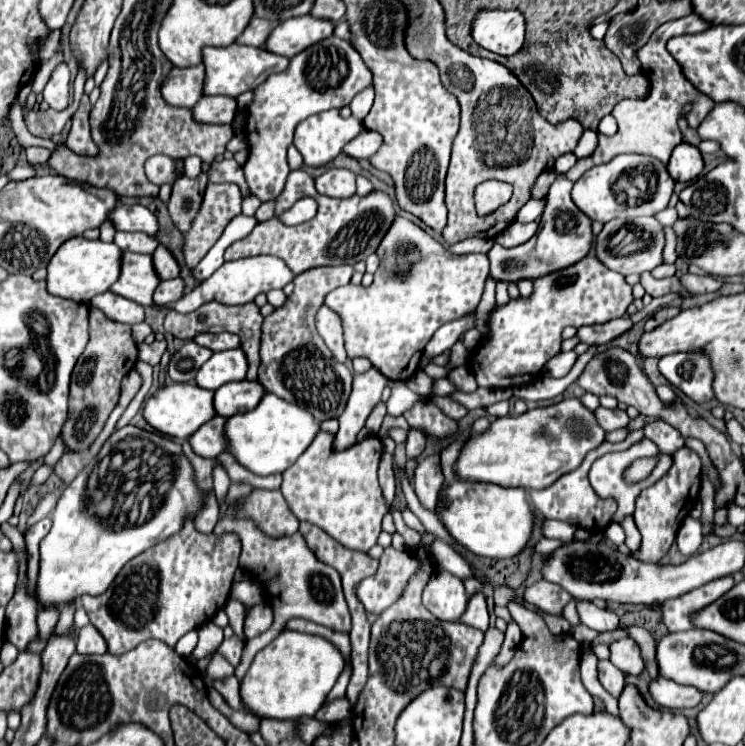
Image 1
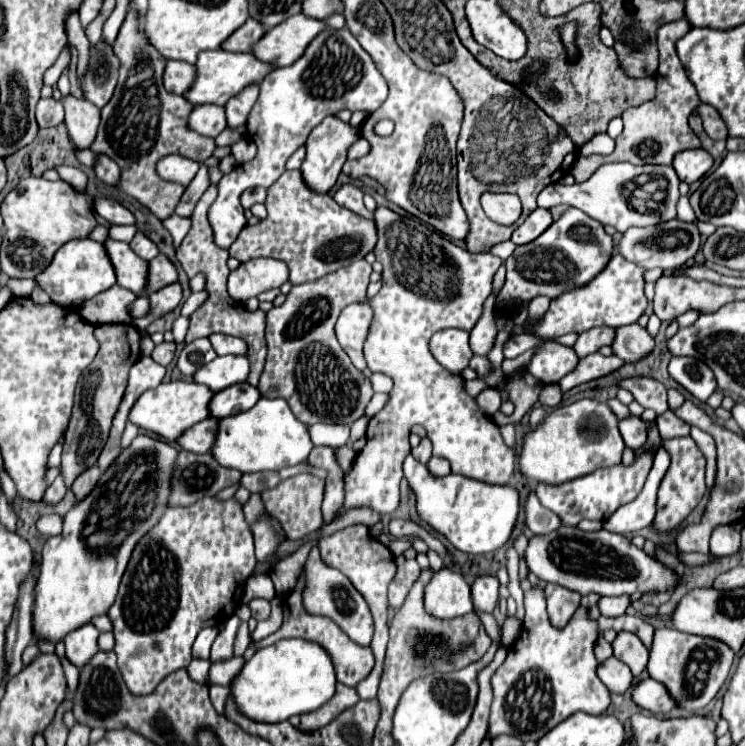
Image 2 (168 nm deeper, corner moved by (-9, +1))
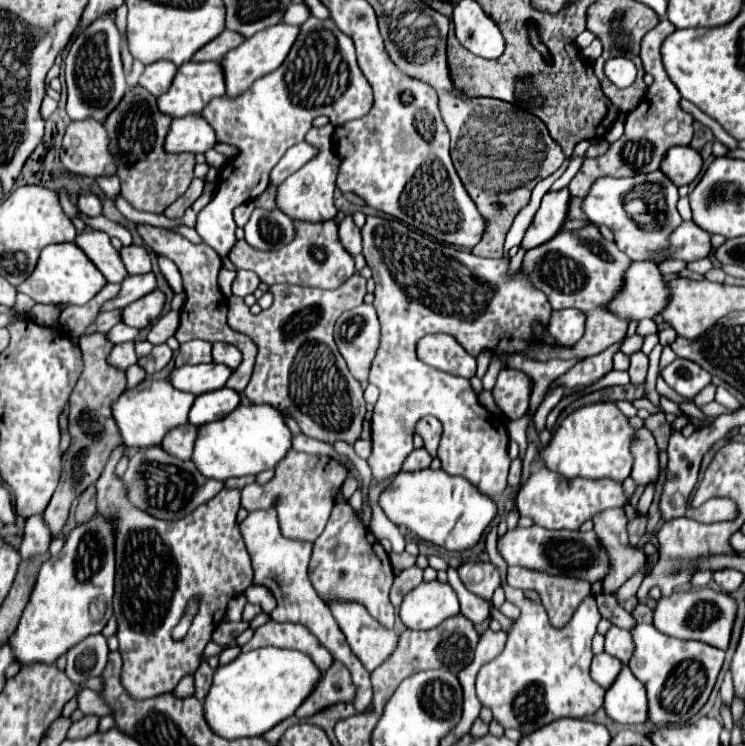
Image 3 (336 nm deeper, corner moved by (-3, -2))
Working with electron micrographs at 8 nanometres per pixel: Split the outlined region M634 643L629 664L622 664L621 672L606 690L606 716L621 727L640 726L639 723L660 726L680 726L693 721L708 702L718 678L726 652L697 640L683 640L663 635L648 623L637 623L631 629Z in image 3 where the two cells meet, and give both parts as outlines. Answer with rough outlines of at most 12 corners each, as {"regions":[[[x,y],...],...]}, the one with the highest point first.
{"regions":[[[631,629],[628,667],[647,725],[680,726],[708,702],[726,652]],[[628,664],[606,690],[606,716],[647,725],[645,686]]]}

